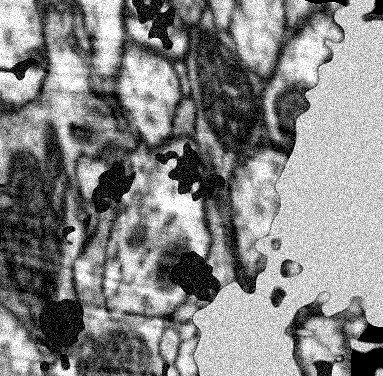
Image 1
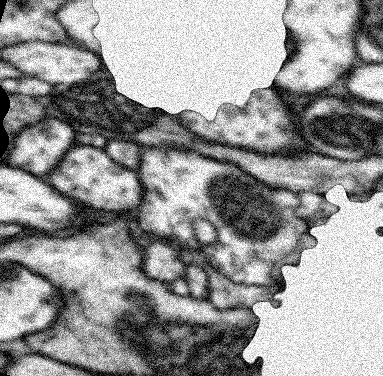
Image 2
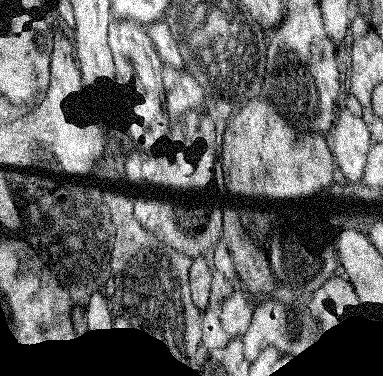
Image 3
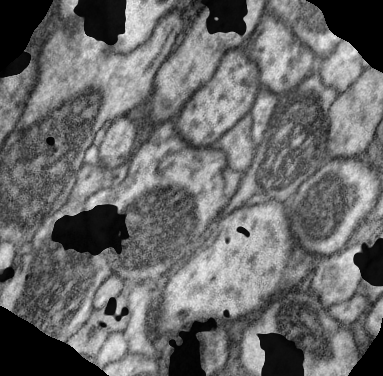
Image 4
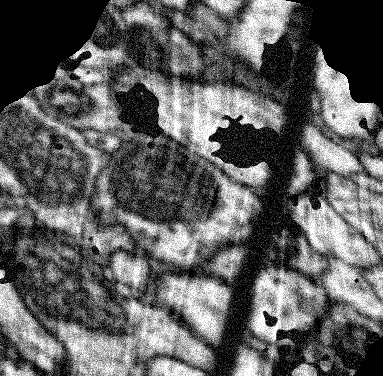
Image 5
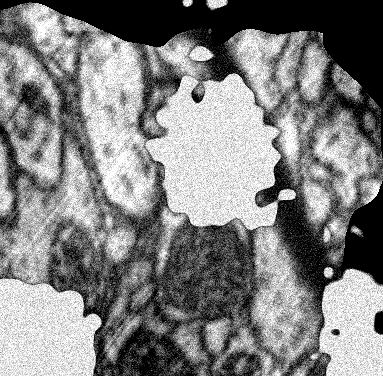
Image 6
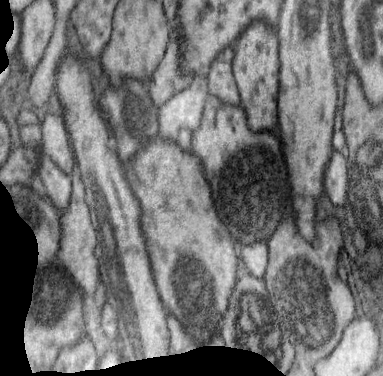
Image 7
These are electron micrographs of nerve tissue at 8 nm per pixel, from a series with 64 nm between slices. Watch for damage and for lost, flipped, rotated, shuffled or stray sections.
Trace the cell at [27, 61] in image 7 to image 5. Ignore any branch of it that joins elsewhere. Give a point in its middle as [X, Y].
[382, 168]

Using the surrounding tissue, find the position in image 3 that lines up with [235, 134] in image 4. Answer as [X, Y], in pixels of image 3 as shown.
[173, 97]

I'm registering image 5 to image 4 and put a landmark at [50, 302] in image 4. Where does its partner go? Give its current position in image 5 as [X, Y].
[34, 146]

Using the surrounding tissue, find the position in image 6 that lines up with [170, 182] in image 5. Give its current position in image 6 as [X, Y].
[215, 262]

